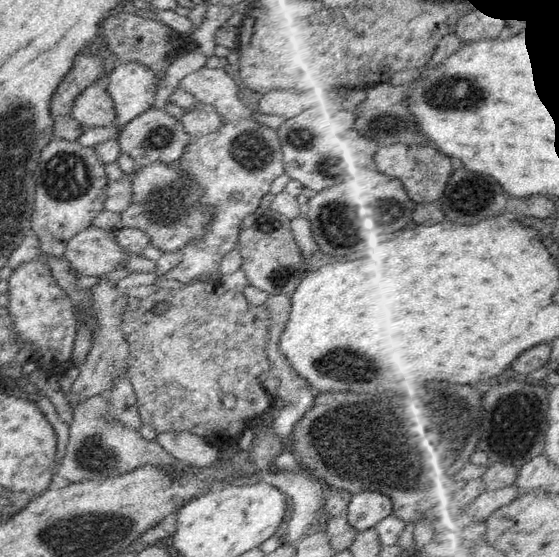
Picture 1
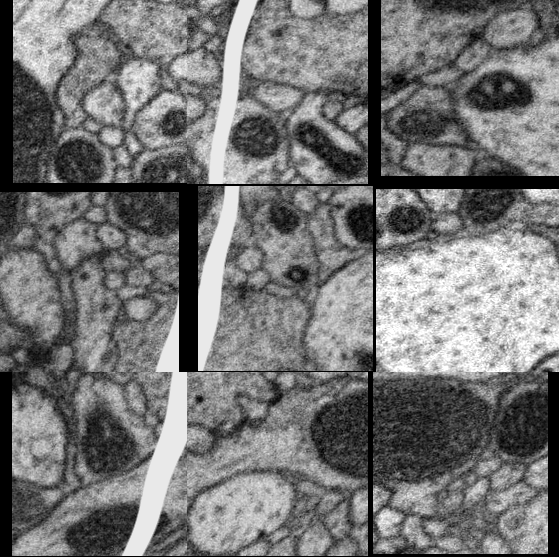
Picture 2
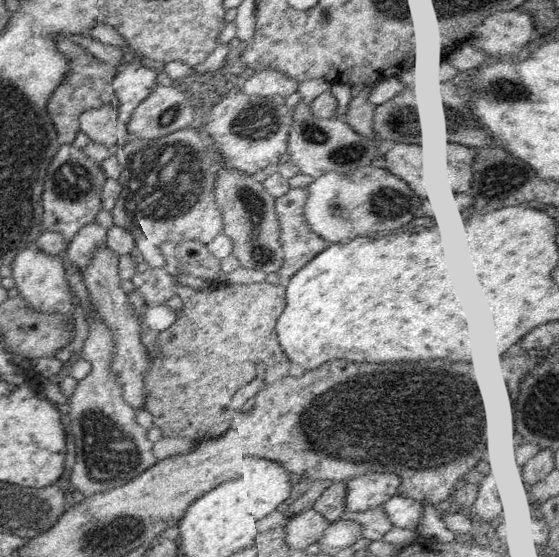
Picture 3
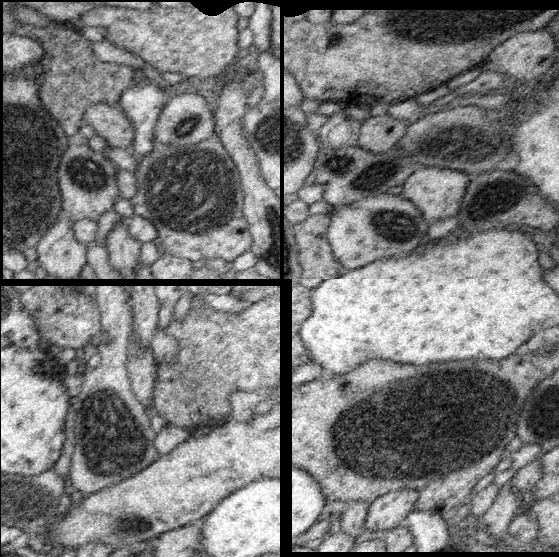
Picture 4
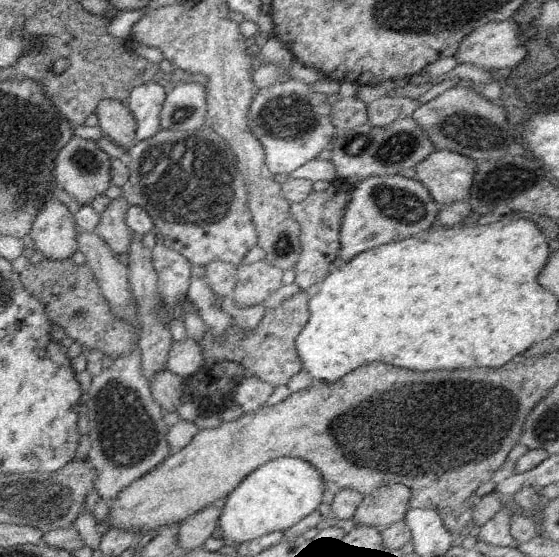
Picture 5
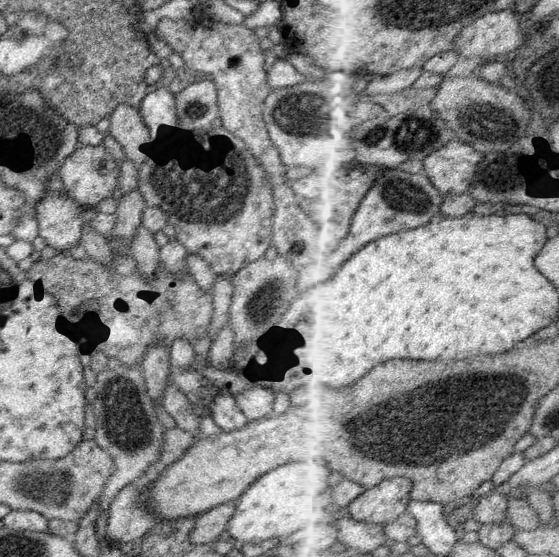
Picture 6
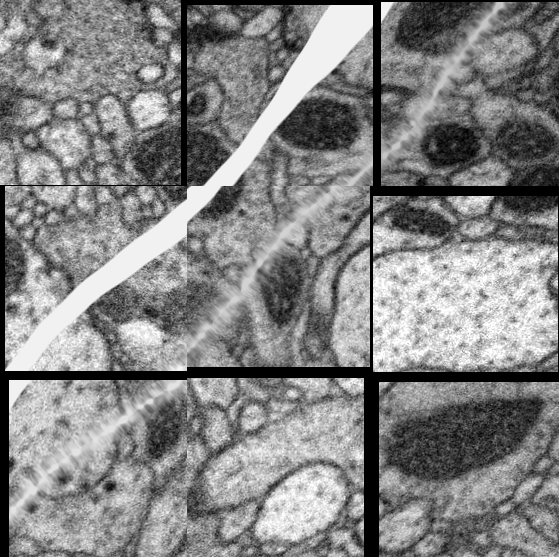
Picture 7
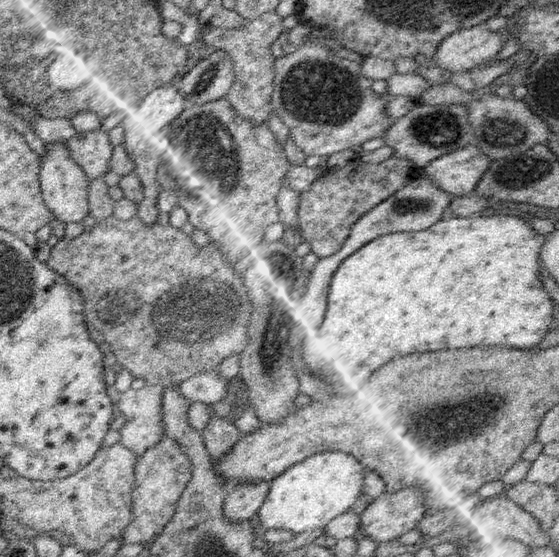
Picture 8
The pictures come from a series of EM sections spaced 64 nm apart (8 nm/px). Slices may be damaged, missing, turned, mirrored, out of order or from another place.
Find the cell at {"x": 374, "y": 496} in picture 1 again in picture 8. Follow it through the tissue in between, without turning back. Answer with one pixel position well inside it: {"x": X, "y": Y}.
{"x": 393, "y": 516}

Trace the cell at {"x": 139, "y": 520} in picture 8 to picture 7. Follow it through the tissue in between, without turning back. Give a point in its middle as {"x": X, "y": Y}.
{"x": 174, "y": 509}

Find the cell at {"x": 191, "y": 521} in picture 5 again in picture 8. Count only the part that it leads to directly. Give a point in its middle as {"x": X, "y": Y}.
{"x": 244, "y": 502}

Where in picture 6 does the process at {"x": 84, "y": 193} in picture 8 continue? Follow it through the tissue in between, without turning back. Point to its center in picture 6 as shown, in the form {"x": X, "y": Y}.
{"x": 60, "y": 225}

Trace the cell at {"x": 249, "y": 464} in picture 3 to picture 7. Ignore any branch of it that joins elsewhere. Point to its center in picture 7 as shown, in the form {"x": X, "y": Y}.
{"x": 306, "y": 505}

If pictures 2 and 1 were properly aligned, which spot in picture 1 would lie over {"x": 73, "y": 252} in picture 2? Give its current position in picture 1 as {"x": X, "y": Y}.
{"x": 90, "y": 255}

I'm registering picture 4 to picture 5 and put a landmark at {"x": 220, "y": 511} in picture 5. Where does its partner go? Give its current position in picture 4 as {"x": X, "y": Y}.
{"x": 216, "y": 527}

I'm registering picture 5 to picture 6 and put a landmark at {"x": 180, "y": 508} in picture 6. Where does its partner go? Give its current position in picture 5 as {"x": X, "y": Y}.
{"x": 182, "y": 506}

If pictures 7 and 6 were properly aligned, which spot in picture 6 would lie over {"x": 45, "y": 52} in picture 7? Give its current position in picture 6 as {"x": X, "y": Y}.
{"x": 71, "y": 66}

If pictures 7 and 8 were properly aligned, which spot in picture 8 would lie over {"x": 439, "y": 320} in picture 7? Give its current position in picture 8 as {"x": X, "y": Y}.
{"x": 425, "y": 302}

